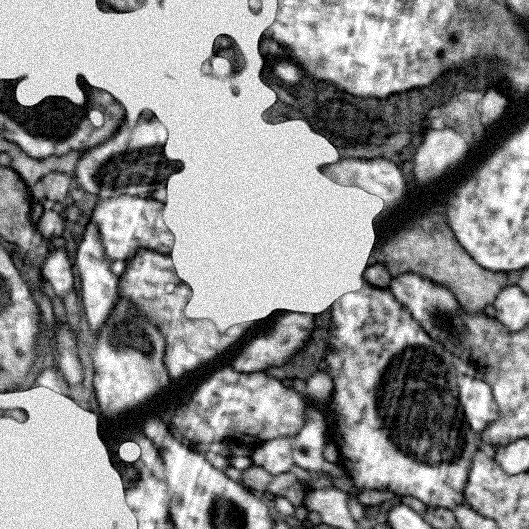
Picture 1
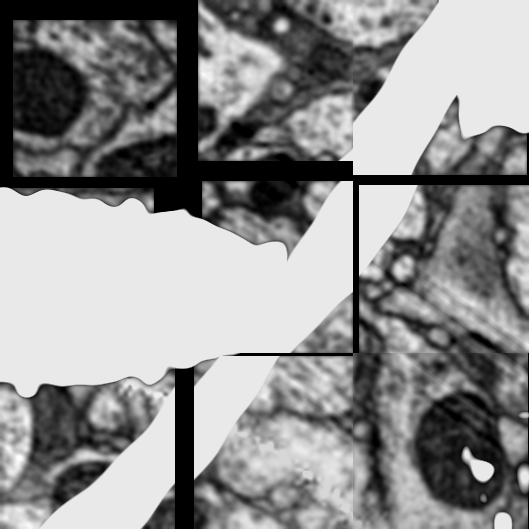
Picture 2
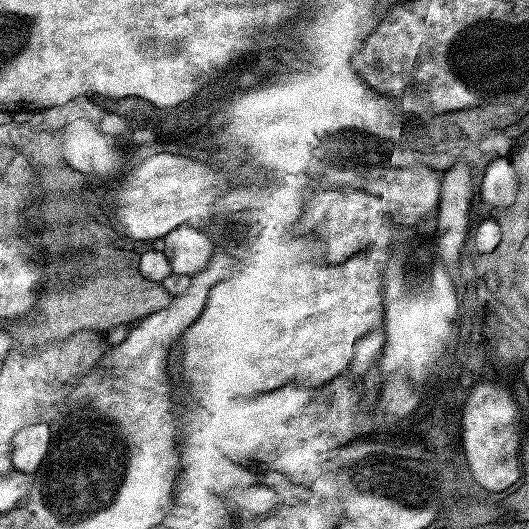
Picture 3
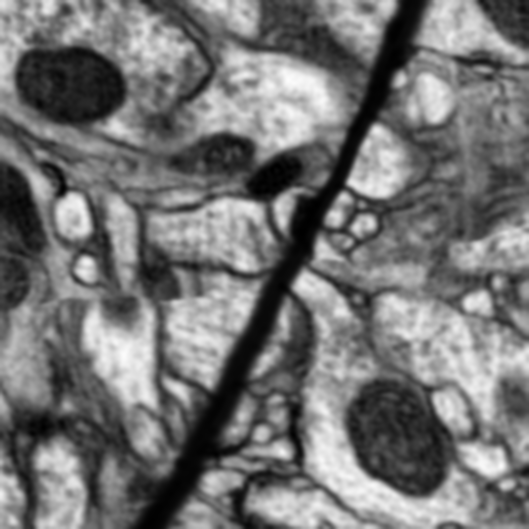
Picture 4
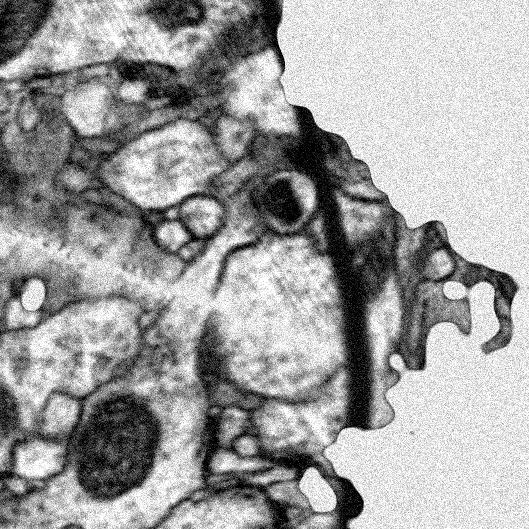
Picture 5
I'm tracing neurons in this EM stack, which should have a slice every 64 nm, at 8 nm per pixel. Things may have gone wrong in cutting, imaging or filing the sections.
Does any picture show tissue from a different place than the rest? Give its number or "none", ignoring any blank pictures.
none

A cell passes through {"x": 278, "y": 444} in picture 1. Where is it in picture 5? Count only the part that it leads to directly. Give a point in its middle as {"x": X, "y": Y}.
{"x": 246, "y": 445}

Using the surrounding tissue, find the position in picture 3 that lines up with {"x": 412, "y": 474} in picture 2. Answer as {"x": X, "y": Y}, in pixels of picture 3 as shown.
{"x": 137, "y": 479}

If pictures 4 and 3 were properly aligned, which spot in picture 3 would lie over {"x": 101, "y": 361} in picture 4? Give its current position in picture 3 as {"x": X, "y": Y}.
{"x": 437, "y": 320}

